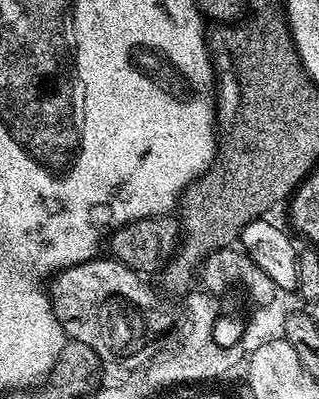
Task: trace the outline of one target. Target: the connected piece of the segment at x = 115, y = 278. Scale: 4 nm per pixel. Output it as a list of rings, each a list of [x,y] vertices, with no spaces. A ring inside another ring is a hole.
[[[96,257],[84,263],[66,267],[64,271],[58,272],[49,283],[53,313],[57,317],[59,324],[63,326],[64,336],[76,343],[90,345],[97,342],[95,326],[92,326],[91,318],[94,311],[99,310],[97,301],[103,299],[104,295],[119,292],[133,306],[140,305],[142,302],[149,303],[152,307],[155,307],[157,303],[156,288],[154,286],[151,288],[143,280],[146,278],[140,272],[125,266],[124,263],[119,263],[114,257],[103,258]]]

